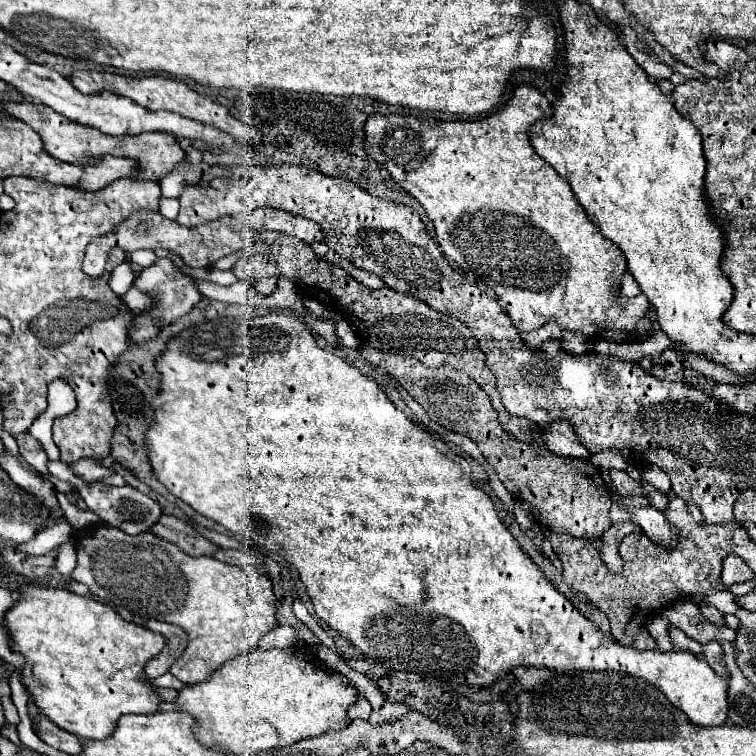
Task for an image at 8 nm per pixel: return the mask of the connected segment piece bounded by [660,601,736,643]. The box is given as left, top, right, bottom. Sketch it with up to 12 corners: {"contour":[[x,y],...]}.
{"contour":[[694,603],[660,611],[698,643],[734,641],[736,631],[700,617]]}

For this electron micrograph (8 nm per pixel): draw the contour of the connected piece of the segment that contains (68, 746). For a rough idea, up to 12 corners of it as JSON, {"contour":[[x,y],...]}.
{"contour":[[38,717],[36,735],[68,755],[82,747],[78,739]]}

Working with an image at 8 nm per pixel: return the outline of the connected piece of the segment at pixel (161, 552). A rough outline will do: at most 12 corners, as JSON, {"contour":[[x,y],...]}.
{"contour":[[108,525],[70,573],[104,603],[174,623],[170,673],[206,681],[278,625],[272,581]]}

